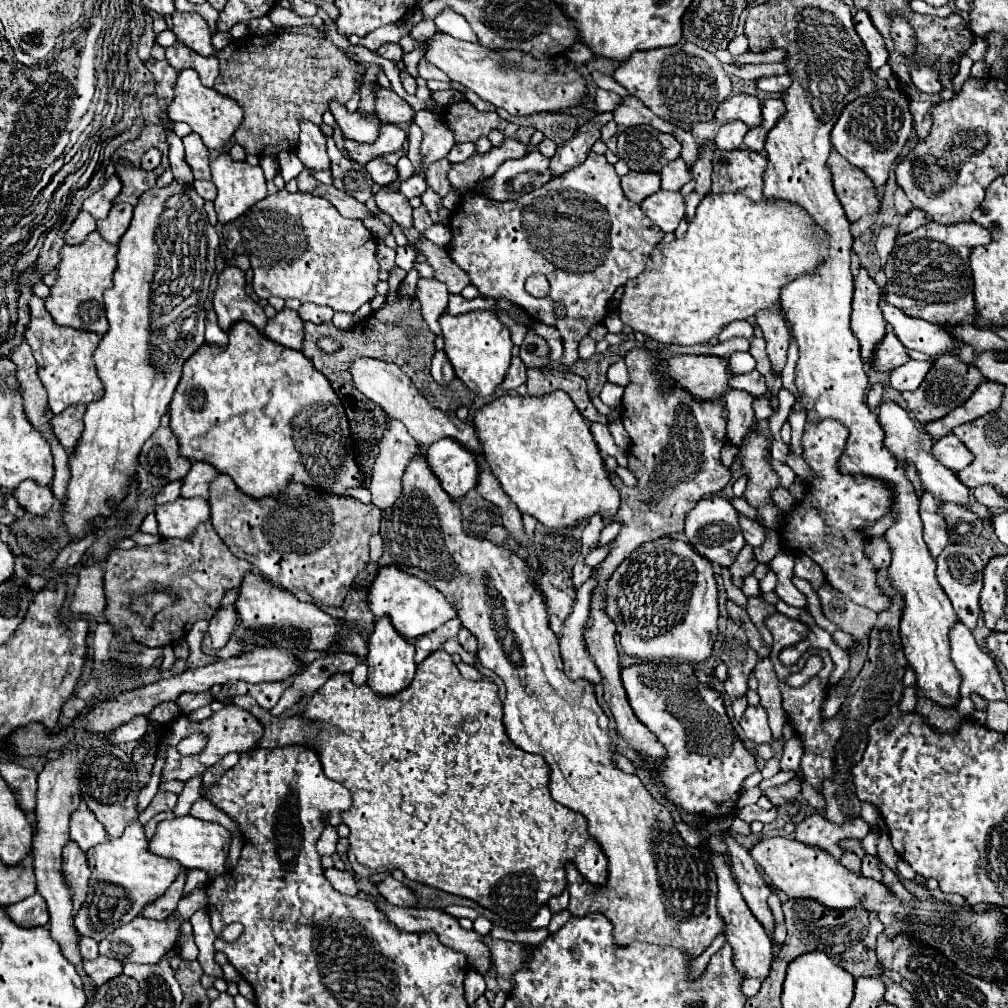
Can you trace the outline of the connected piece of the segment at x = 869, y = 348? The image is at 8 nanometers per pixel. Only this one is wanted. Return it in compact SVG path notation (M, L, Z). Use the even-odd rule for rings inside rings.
M866 269L854 277L854 299L852 299L852 331L860 339L862 359L864 363L872 365L878 345L886 335L886 319L878 307L880 301L880 287L872 281Z

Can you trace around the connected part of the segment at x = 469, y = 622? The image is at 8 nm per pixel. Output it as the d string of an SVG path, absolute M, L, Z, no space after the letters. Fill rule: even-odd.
M420 451L418 455L414 455L404 471L404 477L402 477L402 493L400 497L394 501L392 507L388 507L384 513L382 513L382 525L380 525L380 537L384 541L384 553L378 561L378 567L384 567L384 565L396 565L400 567L402 571L410 573L410 575L416 575L420 579L424 579L426 583L434 585L444 597L452 599L452 603L456 603L456 607L460 607L460 619L462 619L462 625L468 627L476 639L478 639L478 661L492 669L506 685L506 701L504 701L504 727L506 727L506 733L508 737L512 739L512 743L528 753L538 753L544 757L544 761L548 763L550 767L550 793L556 801L560 801L562 805L570 805L570 809L574 811L580 811L586 819L588 819L588 833L600 843L602 851L606 853L608 857L608 879L604 885L592 885L590 881L586 881L580 871L576 869L574 863L566 863L566 879L568 879L568 887L570 887L570 913L572 915L588 915L592 911L600 911L604 915L608 915L608 919L612 919L614 923L614 933L616 933L616 943L620 945L628 945L628 943L634 943L634 941L648 941L648 943L658 943L658 945L672 945L672 947L678 947L682 949L684 953L692 955L692 957L698 957L704 949L708 949L708 945L720 935L724 933L726 929L726 923L724 919L720 917L718 909L716 909L716 899L718 899L718 883L716 883L716 873L714 873L714 867L712 867L712 861L710 861L710 855L702 849L702 847L690 847L684 839L680 839L680 833L676 831L676 821L670 813L670 809L652 797L652 793L646 789L646 785L642 783L642 779L638 775L628 775L624 773L616 763L614 763L614 755L616 755L616 745L612 741L612 731L610 731L610 719L606 717L606 713L602 711L602 707L598 705L596 701L596 695L594 695L594 689L592 689L592 683L588 679L578 679L578 681L572 681L566 677L564 669L562 669L562 659L560 659L560 653L558 653L558 637L554 635L554 631L550 629L550 623L548 623L548 607L546 607L546 599L544 595L538 591L538 587L530 581L528 577L528 563L518 557L514 551L510 549L504 549L502 545L496 545L488 539L478 539L478 537L472 537L468 533L464 533L462 529L462 513L460 513L460 505L448 497L448 493L444 493L440 481L436 475L432 475L432 469L428 465L428 459L424 455L424 451Z

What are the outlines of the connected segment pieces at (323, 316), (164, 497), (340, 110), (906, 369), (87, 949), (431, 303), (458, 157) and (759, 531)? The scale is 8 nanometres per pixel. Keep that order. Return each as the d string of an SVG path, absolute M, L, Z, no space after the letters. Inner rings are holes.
M304 303L300 307L300 317L304 321L312 321L312 323L324 323L330 321L334 315L334 311L326 305L314 305L314 303Z
M174 481L174 483L168 483L158 495L156 495L156 505L166 505L166 503L172 503L180 497L180 481Z
M330 103L332 115L336 117L336 123L340 125L342 133L346 139L356 141L356 143L372 143L378 139L380 135L380 119L376 115L360 115L356 113L348 113L346 107L342 107L340 103Z
M908 361L902 367L896 367L896 371L892 371L890 375L890 385L896 391L916 391L918 385L924 381L924 377L928 375L928 371L932 369L934 361Z
M80 937L80 953L82 953L84 959L96 959L98 943L90 937Z
M420 279L416 289L416 297L420 299L420 305L422 305L422 317L428 323L430 331L434 331L436 335L442 335L438 317L448 307L448 295L450 293L446 289L446 283L438 279Z
M456 143L446 157L448 157L452 163L462 163L462 161L470 159L472 155L476 155L476 145L474 145L474 143L460 143L460 145Z
M740 515L740 525L742 525L742 531L744 531L744 539L752 545L752 547L760 547L760 543L766 541L766 535L768 535L768 529L744 515Z

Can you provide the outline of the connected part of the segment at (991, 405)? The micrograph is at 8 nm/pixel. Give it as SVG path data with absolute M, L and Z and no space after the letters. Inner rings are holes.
M984 381L974 393L972 397L956 407L952 413L948 413L944 419L932 421L924 427L926 433L930 433L934 439L940 439L944 435L950 435L954 427L964 425L968 421L974 421L978 417L984 417L988 413L992 413L994 409L998 409L1002 405L1002 397L1004 397L1004 385L996 383L996 381Z

